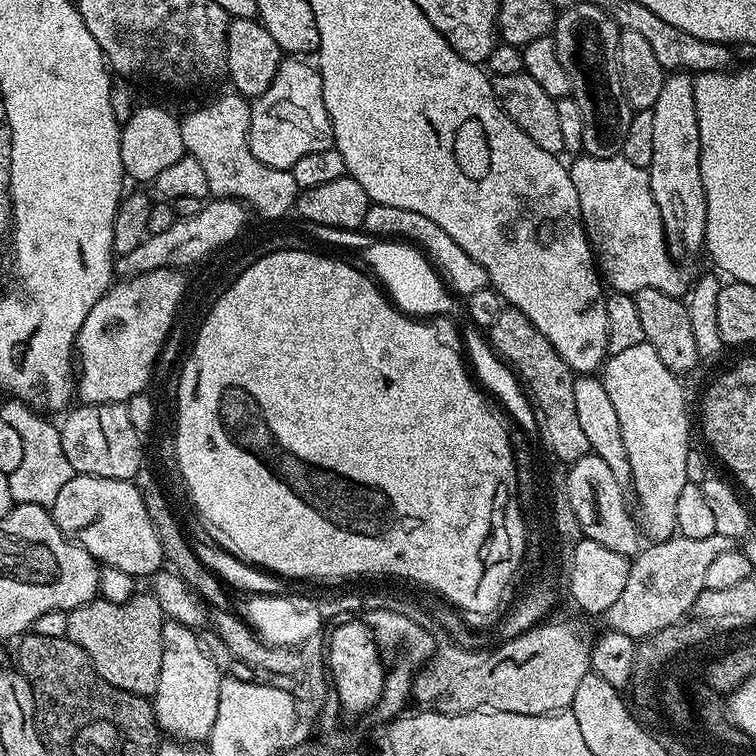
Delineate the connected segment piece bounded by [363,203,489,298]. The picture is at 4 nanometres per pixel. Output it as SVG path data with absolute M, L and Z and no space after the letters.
M369 203L366 210L366 222L363 231L369 232L372 238L395 238L397 241L407 242L415 246L432 262L441 279L453 293L466 298L474 294L474 290L482 290L489 287L488 275L438 222L426 218L426 214L417 214L414 210L401 210L398 206L382 206L381 204Z

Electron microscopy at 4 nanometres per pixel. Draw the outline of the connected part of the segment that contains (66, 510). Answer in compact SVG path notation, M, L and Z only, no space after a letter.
M75 474L59 491L50 511L64 535L82 545L101 565L150 578L165 563L160 539L146 514L144 493L133 481Z

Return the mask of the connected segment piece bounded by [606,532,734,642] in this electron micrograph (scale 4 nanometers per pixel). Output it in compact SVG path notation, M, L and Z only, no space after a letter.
M715 532L710 538L686 538L674 535L669 540L657 540L641 547L628 566L628 577L622 594L606 613L607 627L626 634L637 642L658 631L674 629L676 623L692 612L698 594L704 592L706 570L721 554L733 551L734 541Z

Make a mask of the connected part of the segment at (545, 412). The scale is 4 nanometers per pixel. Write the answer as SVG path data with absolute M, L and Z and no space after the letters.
M511 306L505 307L502 314L498 314L498 322L494 322L494 326L487 329L486 339L492 346L493 352L516 373L521 385L526 389L527 395L530 397L536 409L536 427L538 429L538 437L542 443L548 447L548 452L552 456L557 456L564 466L573 464L578 458L589 455L590 449L586 442L586 434L582 430L582 425L578 423L578 409L574 403L574 382L576 376L572 371L572 367L566 363L558 354L558 350L554 350L554 346L542 334L542 330L538 330L534 326L534 322L530 322L530 318L526 318L526 314L522 314L517 308Z

